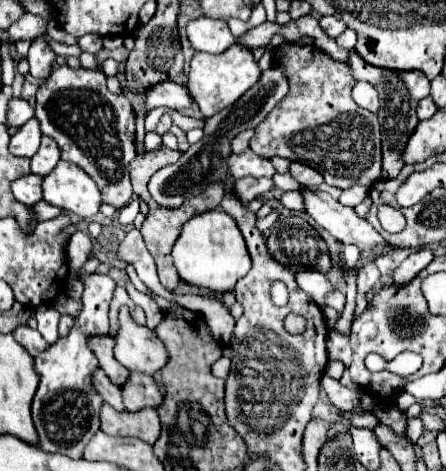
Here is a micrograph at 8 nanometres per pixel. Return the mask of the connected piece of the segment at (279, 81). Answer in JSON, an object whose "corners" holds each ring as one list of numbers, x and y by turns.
{"corners":[[281,68,265,70,261,74,261,78,257,80,257,84,253,88,249,88,249,92,245,92,231,108,223,108,221,112,213,114,211,118,205,118,203,140,191,144,189,150,183,152,175,164,165,166,151,176,149,192,151,192,153,200,165,208,179,208,185,200,191,200,197,194,205,192,205,188,211,186,213,182,223,182,223,180,231,178,229,164,227,164,227,160,231,156,231,140,239,132,243,132,247,128,255,128,275,108,275,104,281,98,285,98,285,94,289,92,287,84,289,82]]}

